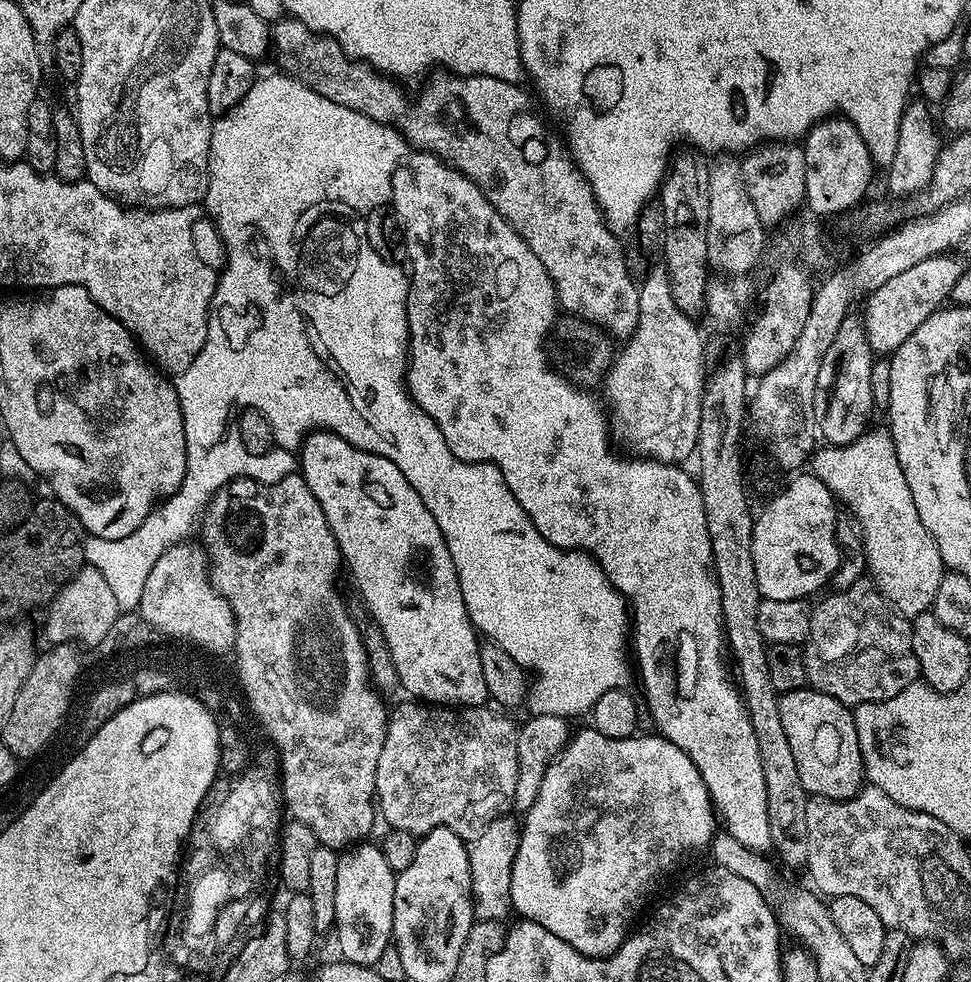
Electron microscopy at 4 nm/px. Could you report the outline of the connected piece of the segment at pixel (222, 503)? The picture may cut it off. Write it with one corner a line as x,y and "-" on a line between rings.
293,474
293,476
284,476
281,480
276,480
273,484
263,484
260,478
241,478
232,480
225,488
220,488
212,496
212,501
205,508
203,517
198,525
198,536
200,532
199,543
202,545
203,551
206,553
207,563
210,565
210,575
212,577
212,585
220,591
220,595
226,598
226,602
232,607
232,613
236,616
236,647
234,649
234,657
236,656
236,668
240,671
238,677
239,687
242,689
243,699
246,701
247,707
250,709
251,715
264,727
263,735
267,737
270,743
279,752
280,779
283,783
283,807
286,809
287,815
293,820
302,822
306,826
310,826
312,833
316,835
317,841
325,848
335,848
337,850
347,849
349,846
355,845
357,842
363,841
365,838
372,836
372,823
378,814
377,805
374,803
376,798
376,775
378,774
378,757
382,755
382,746
386,738
386,730
388,729
388,717
390,715
389,705
384,705
384,700
379,691
374,687
370,679
370,669
368,666
368,651
364,648
364,636
358,625
352,621
352,616
348,613
348,604
344,601
344,596
340,593
340,588
336,585
336,579
340,576
340,568
342,572
342,557
340,547
334,538
334,534
330,530
330,522
326,522
326,514
322,514
322,506
318,502
318,498
314,498
314,494
310,490
310,486
306,484
303,476

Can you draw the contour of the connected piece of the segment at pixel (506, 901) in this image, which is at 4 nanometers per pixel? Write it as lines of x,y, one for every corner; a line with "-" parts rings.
515,815
500,816
485,826
469,845
468,861
470,862
470,878
472,879
472,903
476,920
503,921
507,912
513,911
512,895
510,894
510,874
514,870
514,858
520,845
520,829

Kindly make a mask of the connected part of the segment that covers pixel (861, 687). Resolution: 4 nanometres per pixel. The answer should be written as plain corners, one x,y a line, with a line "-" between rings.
861,578
854,586
841,588
831,593
819,605
812,609
812,625
810,635
804,641
804,661
808,684
822,694
830,694
838,702
855,706
871,700
894,698
906,686
917,683
921,679
920,663
914,654
912,641
912,625
909,617
901,616
895,611
888,599
876,589
870,578

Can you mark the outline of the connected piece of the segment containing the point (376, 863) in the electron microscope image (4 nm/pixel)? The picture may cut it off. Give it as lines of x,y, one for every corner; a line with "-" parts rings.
360,842
340,852
338,890
334,892
336,923
334,933
340,943
339,955
352,964
375,966
382,950
393,943
394,886
397,873
386,863
375,843

